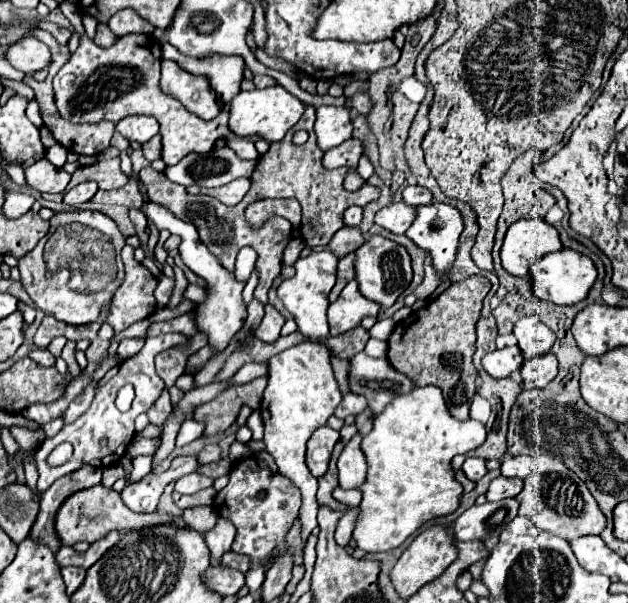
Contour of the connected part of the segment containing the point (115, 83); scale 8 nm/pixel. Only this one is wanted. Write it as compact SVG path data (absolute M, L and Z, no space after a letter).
M86 35L80 39L80 47L70 55L68 63L54 77L54 93L58 113L76 123L98 123L102 119L120 121L120 117L142 113L152 115L160 123L162 133L162 159L166 165L176 165L184 153L208 153L218 139L238 137L228 127L228 111L204 121L190 113L176 97L160 89L160 61L162 47L158 41L146 35L124 35L112 47L102 49Z

